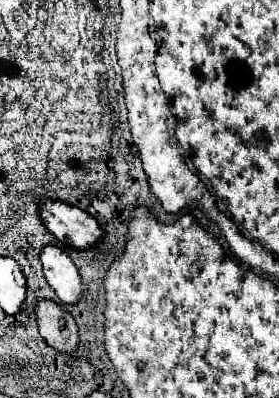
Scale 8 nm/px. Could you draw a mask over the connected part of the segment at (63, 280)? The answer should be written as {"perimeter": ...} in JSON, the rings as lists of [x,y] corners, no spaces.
{"perimeter":[[[47,244],[41,254],[41,266],[45,280],[55,290],[63,304],[75,304],[81,298],[81,276],[73,260],[59,248]]]}

